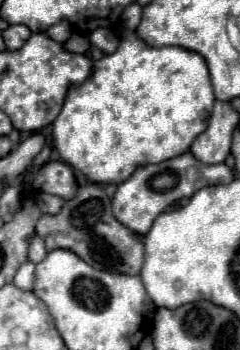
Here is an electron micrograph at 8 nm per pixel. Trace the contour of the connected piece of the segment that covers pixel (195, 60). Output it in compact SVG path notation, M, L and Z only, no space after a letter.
M119 28L119 32L119 48L93 62L93 70L83 84L73 84L69 88L63 110L53 122L53 140L61 160L99 184L121 184L121 180L141 164L159 164L161 160L187 152L193 140L205 130L215 102L209 68L201 54L181 46L153 48L133 30Z

